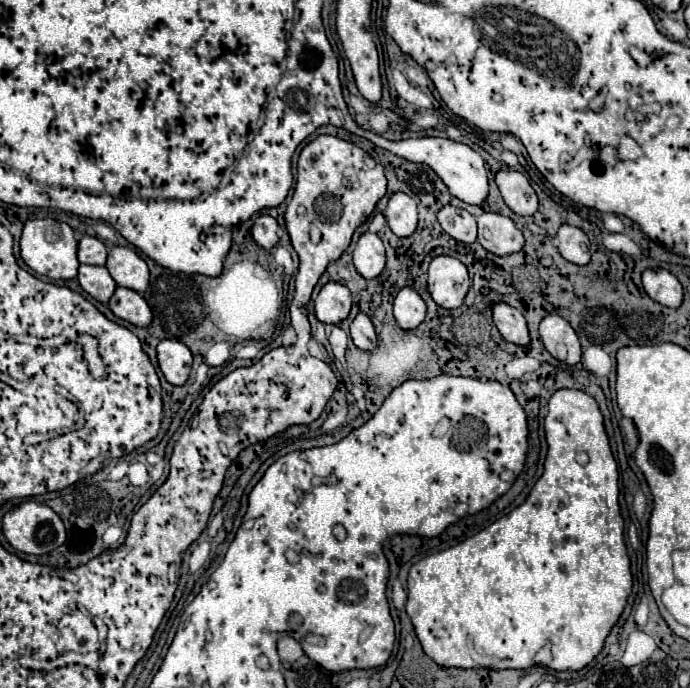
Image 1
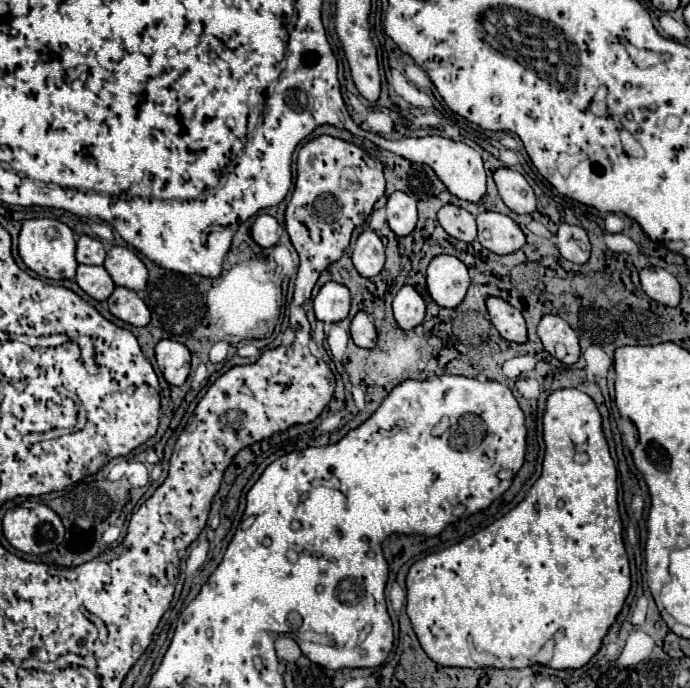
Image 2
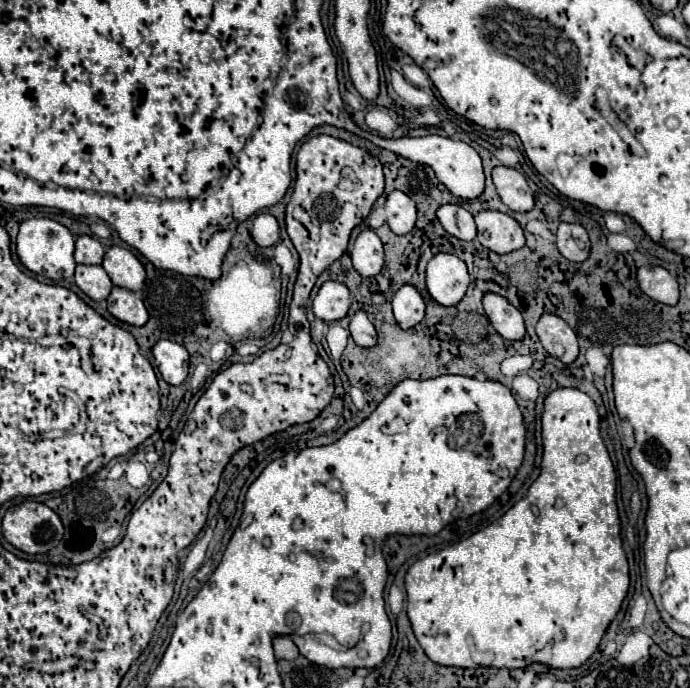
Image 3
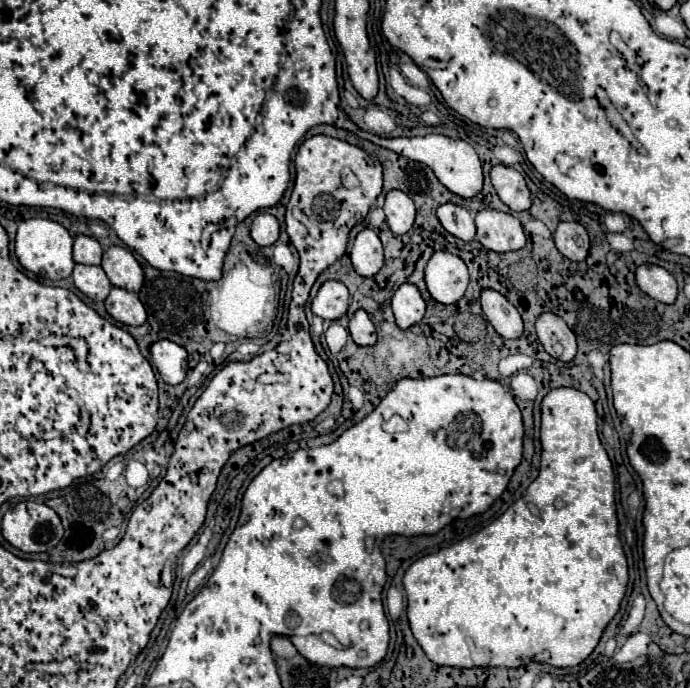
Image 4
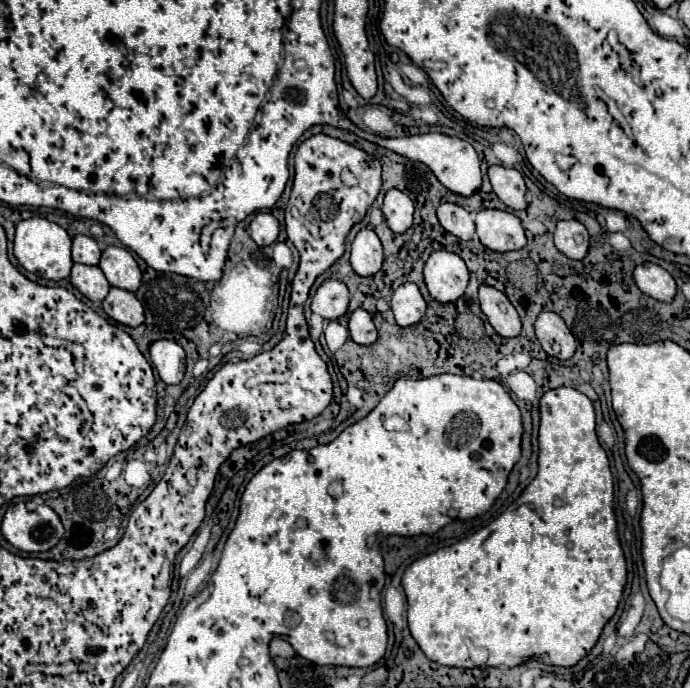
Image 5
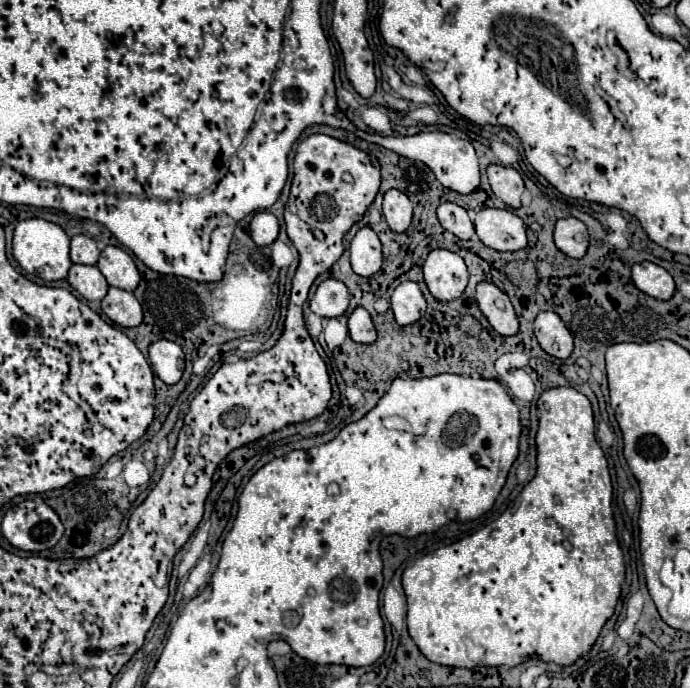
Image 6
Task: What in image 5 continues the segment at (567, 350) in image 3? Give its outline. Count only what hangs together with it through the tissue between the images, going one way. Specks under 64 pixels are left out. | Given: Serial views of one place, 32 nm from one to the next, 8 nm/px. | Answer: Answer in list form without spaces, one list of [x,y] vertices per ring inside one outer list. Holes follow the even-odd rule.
[[[540,312],[540,316],[534,322],[534,328],[536,328],[536,338],[548,356],[554,356],[558,360],[572,358],[576,342],[572,332],[558,314]]]

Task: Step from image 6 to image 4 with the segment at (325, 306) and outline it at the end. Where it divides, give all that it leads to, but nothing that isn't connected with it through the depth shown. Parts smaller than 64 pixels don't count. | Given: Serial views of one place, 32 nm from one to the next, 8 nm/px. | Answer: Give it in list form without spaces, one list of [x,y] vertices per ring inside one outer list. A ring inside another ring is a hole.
[[[326,280],[312,300],[312,312],[324,320],[338,320],[346,314],[350,304],[348,288],[342,282]]]

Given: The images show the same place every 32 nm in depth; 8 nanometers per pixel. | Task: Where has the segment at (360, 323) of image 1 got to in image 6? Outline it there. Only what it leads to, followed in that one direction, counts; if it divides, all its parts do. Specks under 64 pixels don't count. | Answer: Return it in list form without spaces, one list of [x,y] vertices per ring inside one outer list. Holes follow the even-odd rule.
[[[358,306],[350,314],[350,318],[348,318],[348,332],[350,332],[350,338],[354,342],[360,342],[360,344],[372,344],[376,340],[376,330],[374,330],[372,318],[362,306]]]

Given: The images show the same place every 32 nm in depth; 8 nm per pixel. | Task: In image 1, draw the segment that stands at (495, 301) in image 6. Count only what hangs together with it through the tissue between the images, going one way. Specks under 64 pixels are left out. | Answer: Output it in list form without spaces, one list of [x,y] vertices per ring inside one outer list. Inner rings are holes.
[[[492,302],[490,308],[492,308],[492,318],[494,318],[496,328],[500,330],[500,334],[508,342],[514,342],[518,346],[530,344],[528,326],[526,326],[526,320],[524,320],[520,310],[516,310],[516,308],[512,308],[510,304],[504,304],[504,302]]]

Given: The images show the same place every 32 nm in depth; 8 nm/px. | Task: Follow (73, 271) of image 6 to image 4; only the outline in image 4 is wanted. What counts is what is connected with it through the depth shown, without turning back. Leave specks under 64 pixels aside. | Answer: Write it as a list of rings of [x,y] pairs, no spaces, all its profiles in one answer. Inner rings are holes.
[[[76,264],[72,272],[74,286],[86,294],[90,300],[106,300],[108,292],[112,290],[110,280],[106,278],[104,270],[100,266],[84,266]]]

